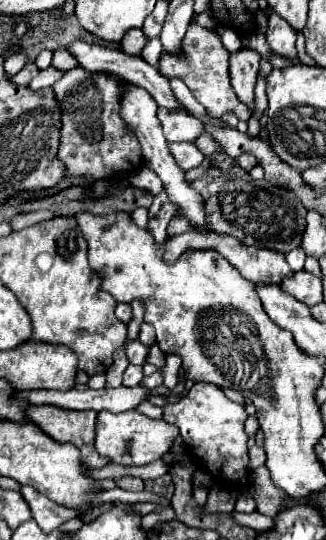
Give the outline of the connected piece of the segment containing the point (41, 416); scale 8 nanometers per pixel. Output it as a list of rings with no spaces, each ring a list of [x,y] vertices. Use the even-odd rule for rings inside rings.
[[[27,406],[25,414],[47,436],[59,442],[73,442],[81,450],[81,458],[89,468],[103,468],[107,464],[107,458],[101,458],[93,446],[97,418],[95,410],[75,412],[57,406]]]

